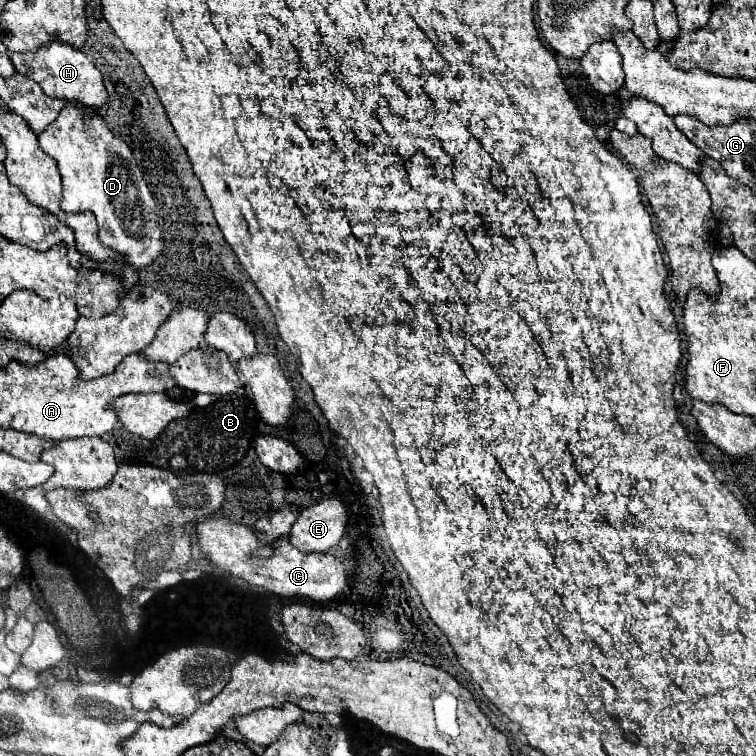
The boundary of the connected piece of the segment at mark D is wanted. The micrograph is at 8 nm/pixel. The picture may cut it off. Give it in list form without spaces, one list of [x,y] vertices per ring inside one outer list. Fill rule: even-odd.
[[[67,101],[67,105],[61,109],[59,117],[57,117],[57,119],[55,119],[55,121],[53,121],[43,133],[39,133],[39,145],[41,145],[41,149],[43,149],[49,157],[53,157],[53,159],[57,161],[59,173],[61,173],[61,177],[63,177],[63,199],[61,199],[61,209],[67,211],[67,213],[83,213],[83,211],[91,211],[91,213],[97,217],[99,239],[103,241],[103,245],[107,245],[107,247],[111,247],[111,249],[123,253],[123,255],[127,257],[127,261],[133,263],[135,269],[143,269],[143,267],[151,265],[151,263],[155,261],[155,257],[159,257],[159,253],[161,253],[161,233],[159,233],[159,227],[157,227],[157,215],[155,215],[155,199],[153,199],[153,193],[147,189],[147,183],[145,183],[145,179],[143,179],[143,175],[141,175],[141,171],[139,171],[139,167],[137,167],[137,161],[135,161],[135,157],[133,157],[133,153],[131,153],[131,147],[129,147],[125,141],[121,141],[119,137],[115,137],[115,135],[109,131],[105,119],[99,117],[99,113],[95,113],[95,111],[93,111],[93,113],[87,113],[87,109],[91,109],[91,107],[87,107],[85,103],[79,103],[79,101]]]

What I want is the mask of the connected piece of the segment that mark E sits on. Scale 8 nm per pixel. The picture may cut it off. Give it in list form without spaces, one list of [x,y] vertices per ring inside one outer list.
[[[323,499],[299,511],[289,531],[289,541],[301,553],[325,553],[339,545],[347,523],[347,507],[339,499]]]

